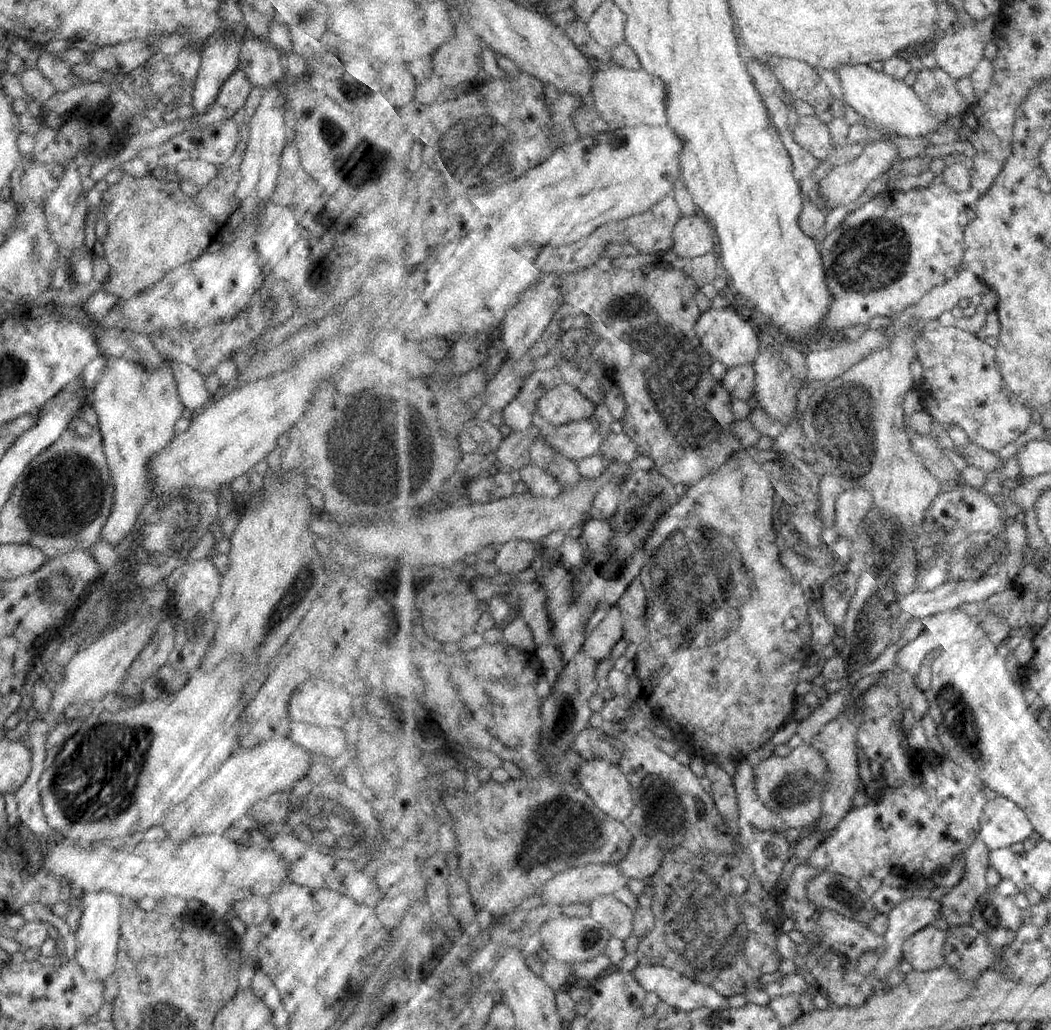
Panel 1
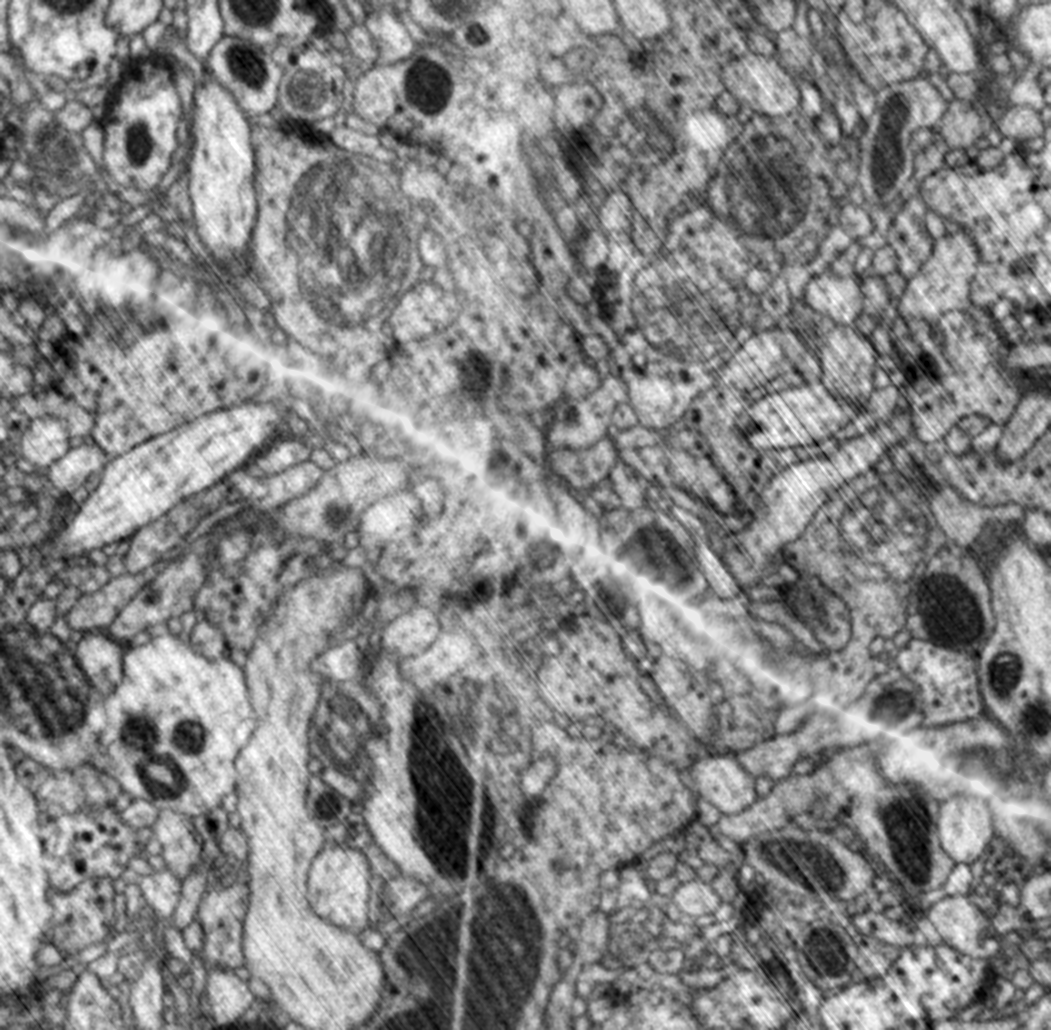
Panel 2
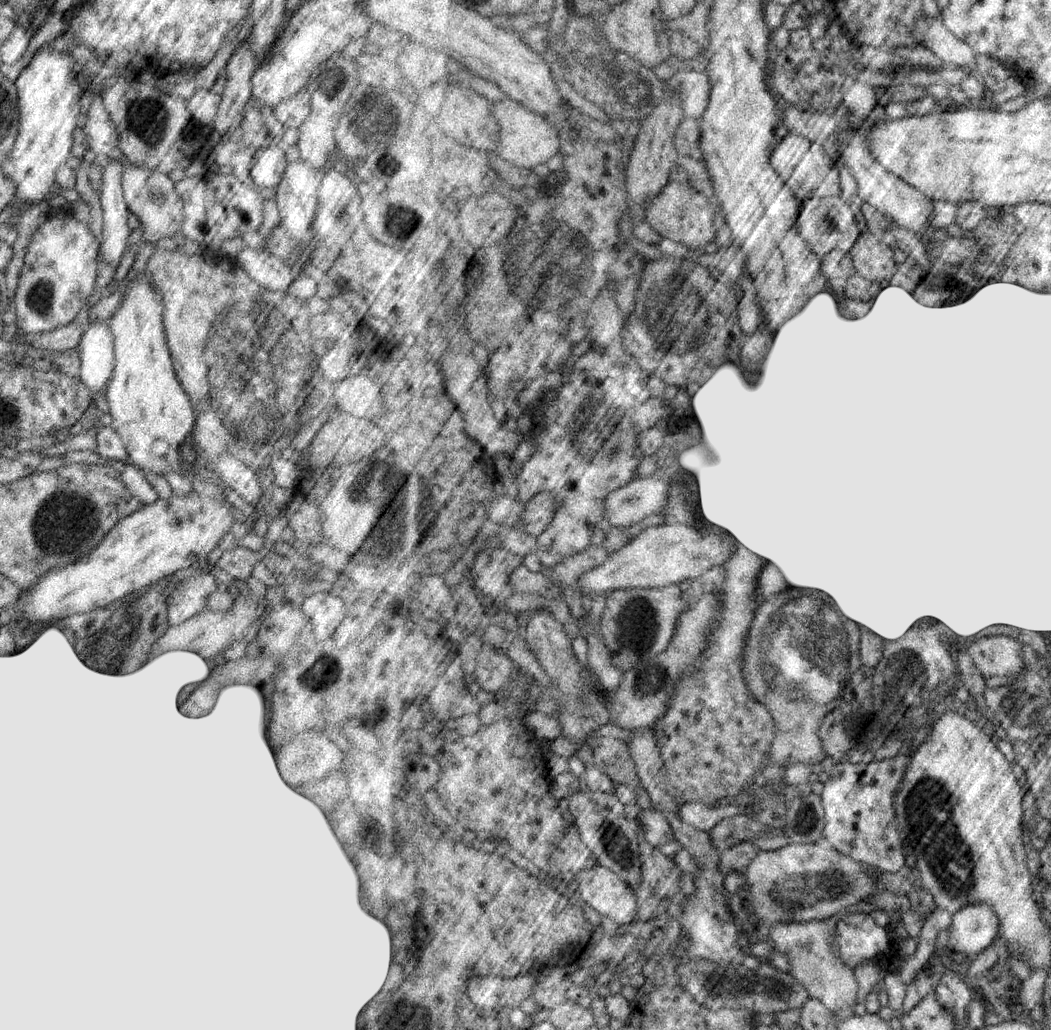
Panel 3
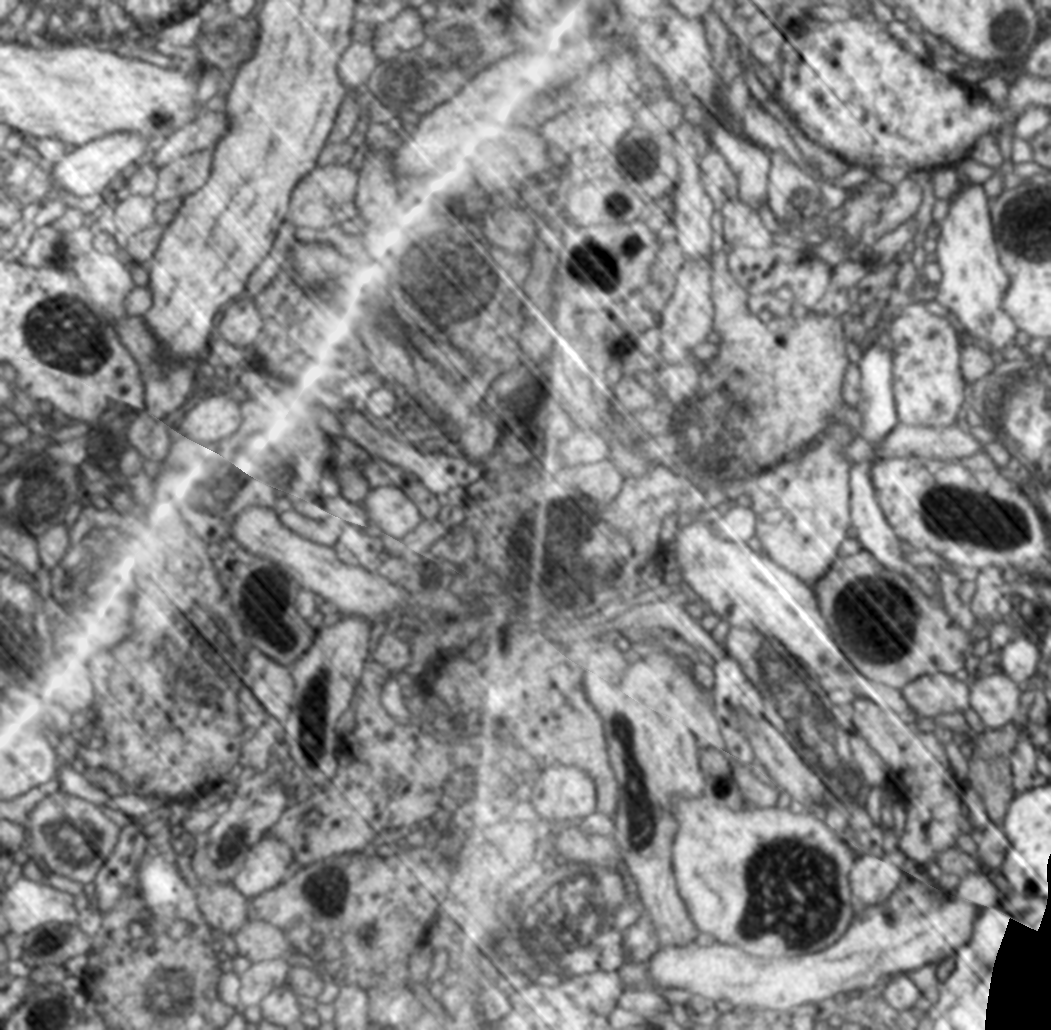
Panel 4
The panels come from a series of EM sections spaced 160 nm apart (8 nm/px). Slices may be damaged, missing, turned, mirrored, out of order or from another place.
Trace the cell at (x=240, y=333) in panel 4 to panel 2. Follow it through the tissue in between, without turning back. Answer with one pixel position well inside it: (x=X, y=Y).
(x=858, y=221)

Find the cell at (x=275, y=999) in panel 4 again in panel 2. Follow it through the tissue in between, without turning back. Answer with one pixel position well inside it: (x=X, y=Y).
(x=698, y=898)

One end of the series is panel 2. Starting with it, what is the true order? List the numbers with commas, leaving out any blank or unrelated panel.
2, 3, 4, 1

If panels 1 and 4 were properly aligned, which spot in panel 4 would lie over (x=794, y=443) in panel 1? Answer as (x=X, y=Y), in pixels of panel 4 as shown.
(x=94, y=515)

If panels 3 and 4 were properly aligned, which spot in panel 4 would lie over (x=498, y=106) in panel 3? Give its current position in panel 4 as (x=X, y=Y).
(x=516, y=127)

